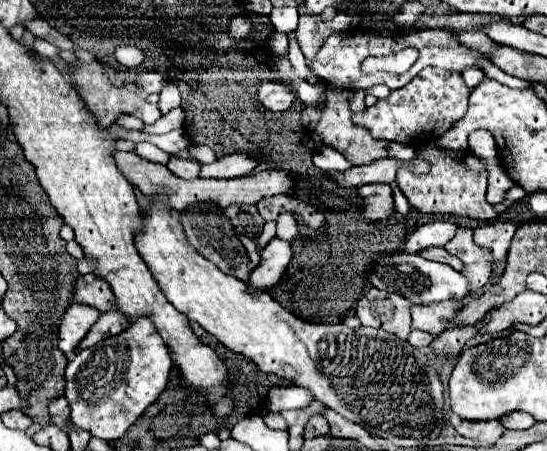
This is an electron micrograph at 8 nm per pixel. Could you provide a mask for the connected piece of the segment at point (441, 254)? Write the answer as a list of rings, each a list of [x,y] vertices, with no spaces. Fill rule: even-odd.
[[[430,248],[430,250],[424,250],[424,252],[422,252],[422,256],[424,256],[424,258],[428,258],[428,260],[434,260],[434,262],[450,264],[450,266],[452,266],[452,268],[456,268],[456,270],[462,270],[462,268],[464,268],[462,260],[460,260],[460,258],[456,258],[456,256],[452,256],[446,248]]]

